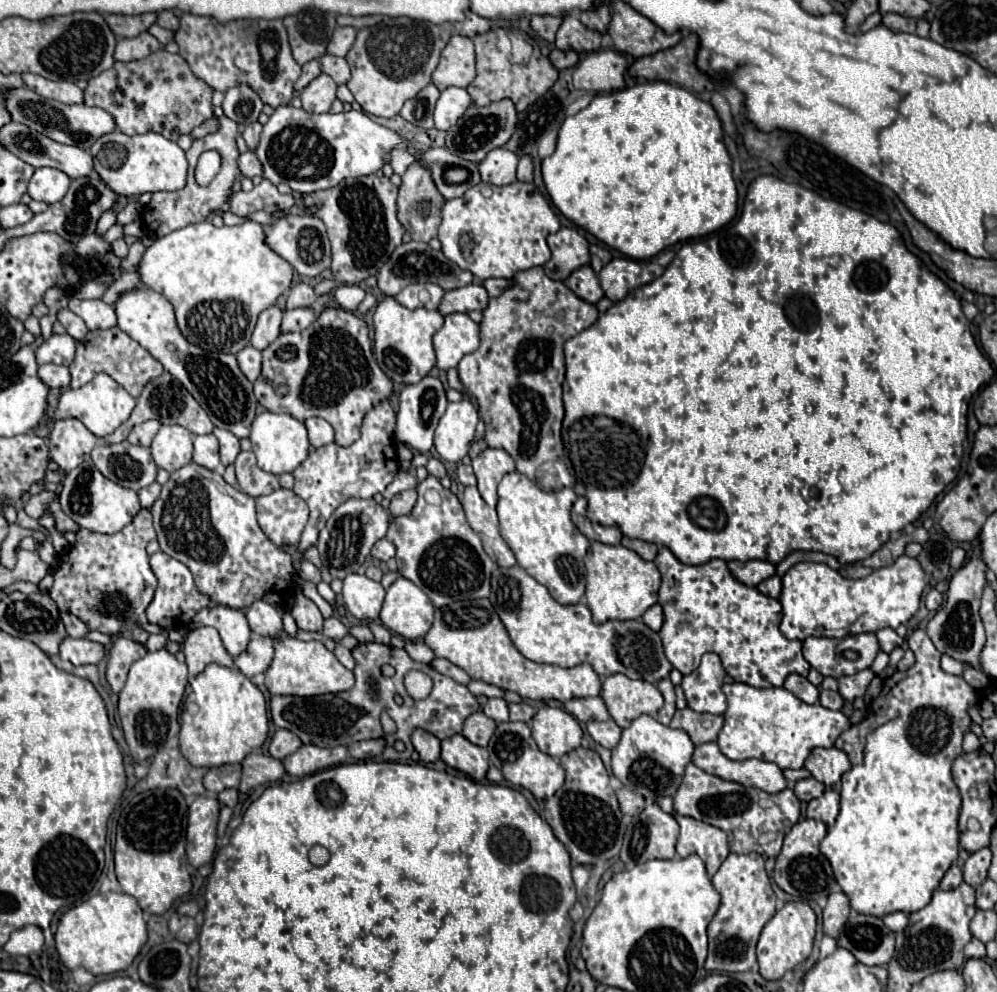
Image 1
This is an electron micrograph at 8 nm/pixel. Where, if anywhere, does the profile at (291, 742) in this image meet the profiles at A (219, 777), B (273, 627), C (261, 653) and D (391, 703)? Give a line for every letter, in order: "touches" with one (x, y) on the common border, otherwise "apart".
A: apart
B: apart
C: apart
D: touches (292, 733)

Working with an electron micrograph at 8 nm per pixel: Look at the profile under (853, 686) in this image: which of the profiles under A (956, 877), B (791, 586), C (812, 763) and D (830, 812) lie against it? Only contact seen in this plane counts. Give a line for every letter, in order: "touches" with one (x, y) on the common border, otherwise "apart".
A: apart
B: apart
C: apart
D: apart

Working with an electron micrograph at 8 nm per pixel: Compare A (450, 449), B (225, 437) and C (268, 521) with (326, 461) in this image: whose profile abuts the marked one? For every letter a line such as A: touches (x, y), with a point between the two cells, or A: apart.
A: apart
B: apart
C: touches (308, 512)

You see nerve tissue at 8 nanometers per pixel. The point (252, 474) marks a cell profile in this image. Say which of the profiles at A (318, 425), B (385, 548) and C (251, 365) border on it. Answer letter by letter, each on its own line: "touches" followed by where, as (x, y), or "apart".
A: apart
B: apart
C: apart

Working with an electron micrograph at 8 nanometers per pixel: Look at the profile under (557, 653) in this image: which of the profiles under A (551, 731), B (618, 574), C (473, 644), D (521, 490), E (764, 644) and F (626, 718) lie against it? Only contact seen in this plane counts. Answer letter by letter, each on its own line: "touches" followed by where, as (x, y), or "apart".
A: apart
B: touches (609, 619)
C: touches (531, 659)
D: touches (546, 587)
E: touches (663, 650)
F: touches (629, 677)

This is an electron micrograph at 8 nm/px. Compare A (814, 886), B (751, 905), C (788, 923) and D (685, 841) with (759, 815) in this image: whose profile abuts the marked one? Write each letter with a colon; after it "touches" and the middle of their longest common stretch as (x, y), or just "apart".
A: touches (784, 837)
B: touches (749, 852)
C: apart
D: touches (702, 821)

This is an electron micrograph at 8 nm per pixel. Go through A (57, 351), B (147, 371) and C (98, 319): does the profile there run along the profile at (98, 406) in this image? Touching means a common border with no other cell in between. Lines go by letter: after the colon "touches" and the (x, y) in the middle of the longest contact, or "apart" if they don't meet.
A: apart
B: touches (112, 379)
C: apart

